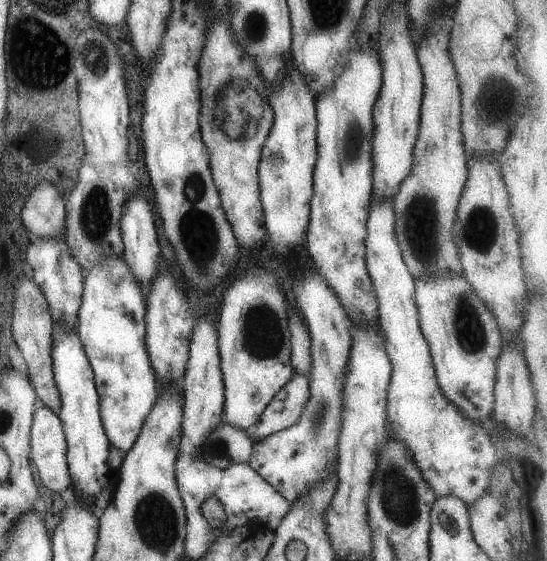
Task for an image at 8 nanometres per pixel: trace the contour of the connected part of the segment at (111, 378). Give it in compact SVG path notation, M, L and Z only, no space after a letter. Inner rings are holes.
M122 255L102 256L87 270L83 270L82 296L76 315L77 337L92 369L98 395L98 412L109 443L121 451L129 451L139 435L145 416L158 398L156 379L145 349L145 306L139 284L125 265Z

